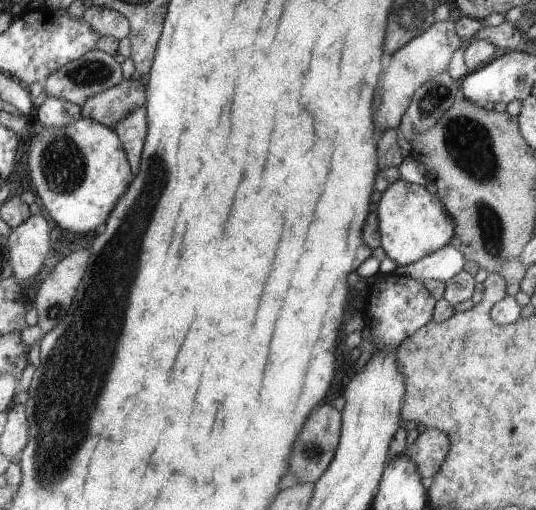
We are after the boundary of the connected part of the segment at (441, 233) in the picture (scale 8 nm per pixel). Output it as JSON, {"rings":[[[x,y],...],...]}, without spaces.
{"rings":[[[402,178],[387,187],[379,201],[379,232],[381,247],[398,267],[410,267],[415,261],[428,257],[429,253],[445,247],[456,233],[453,218],[439,197],[421,185]]]}

